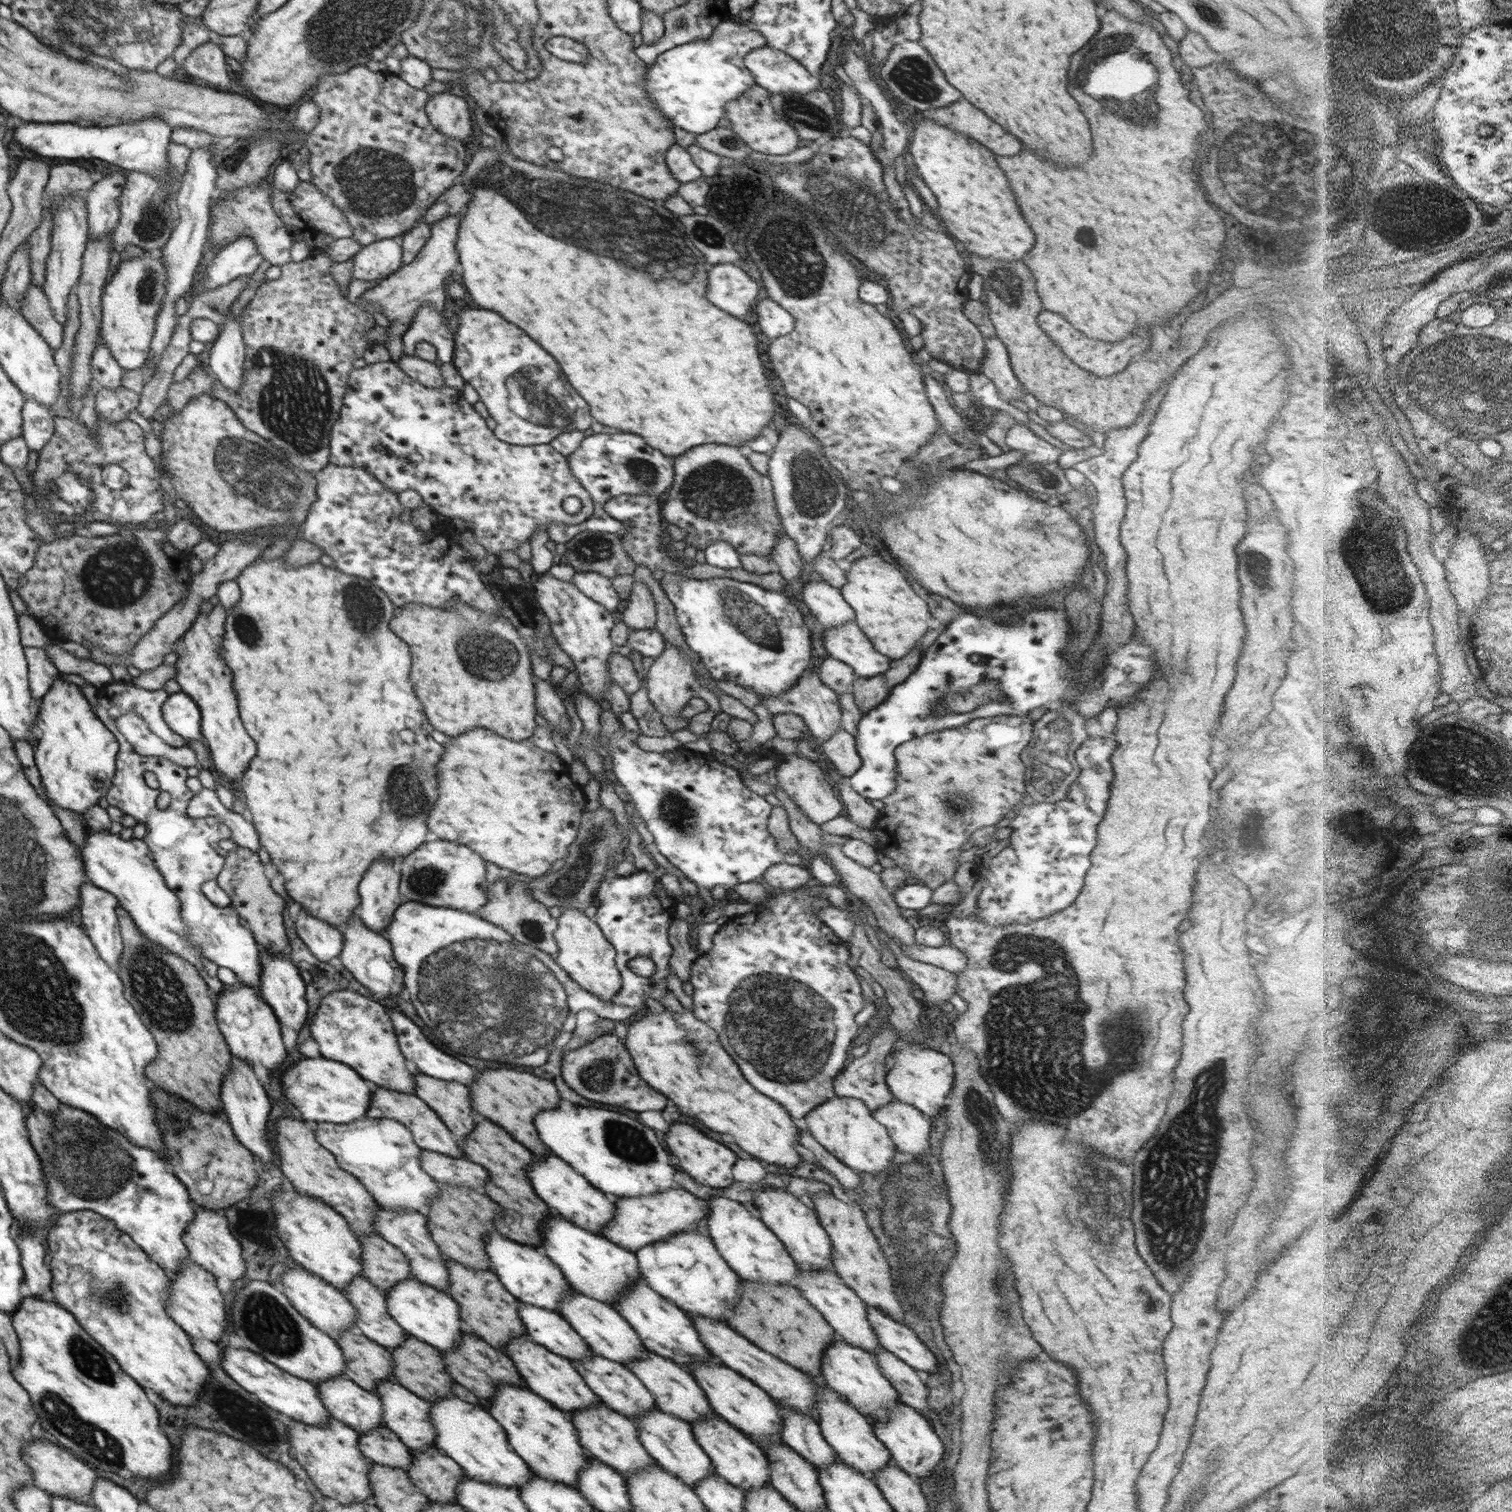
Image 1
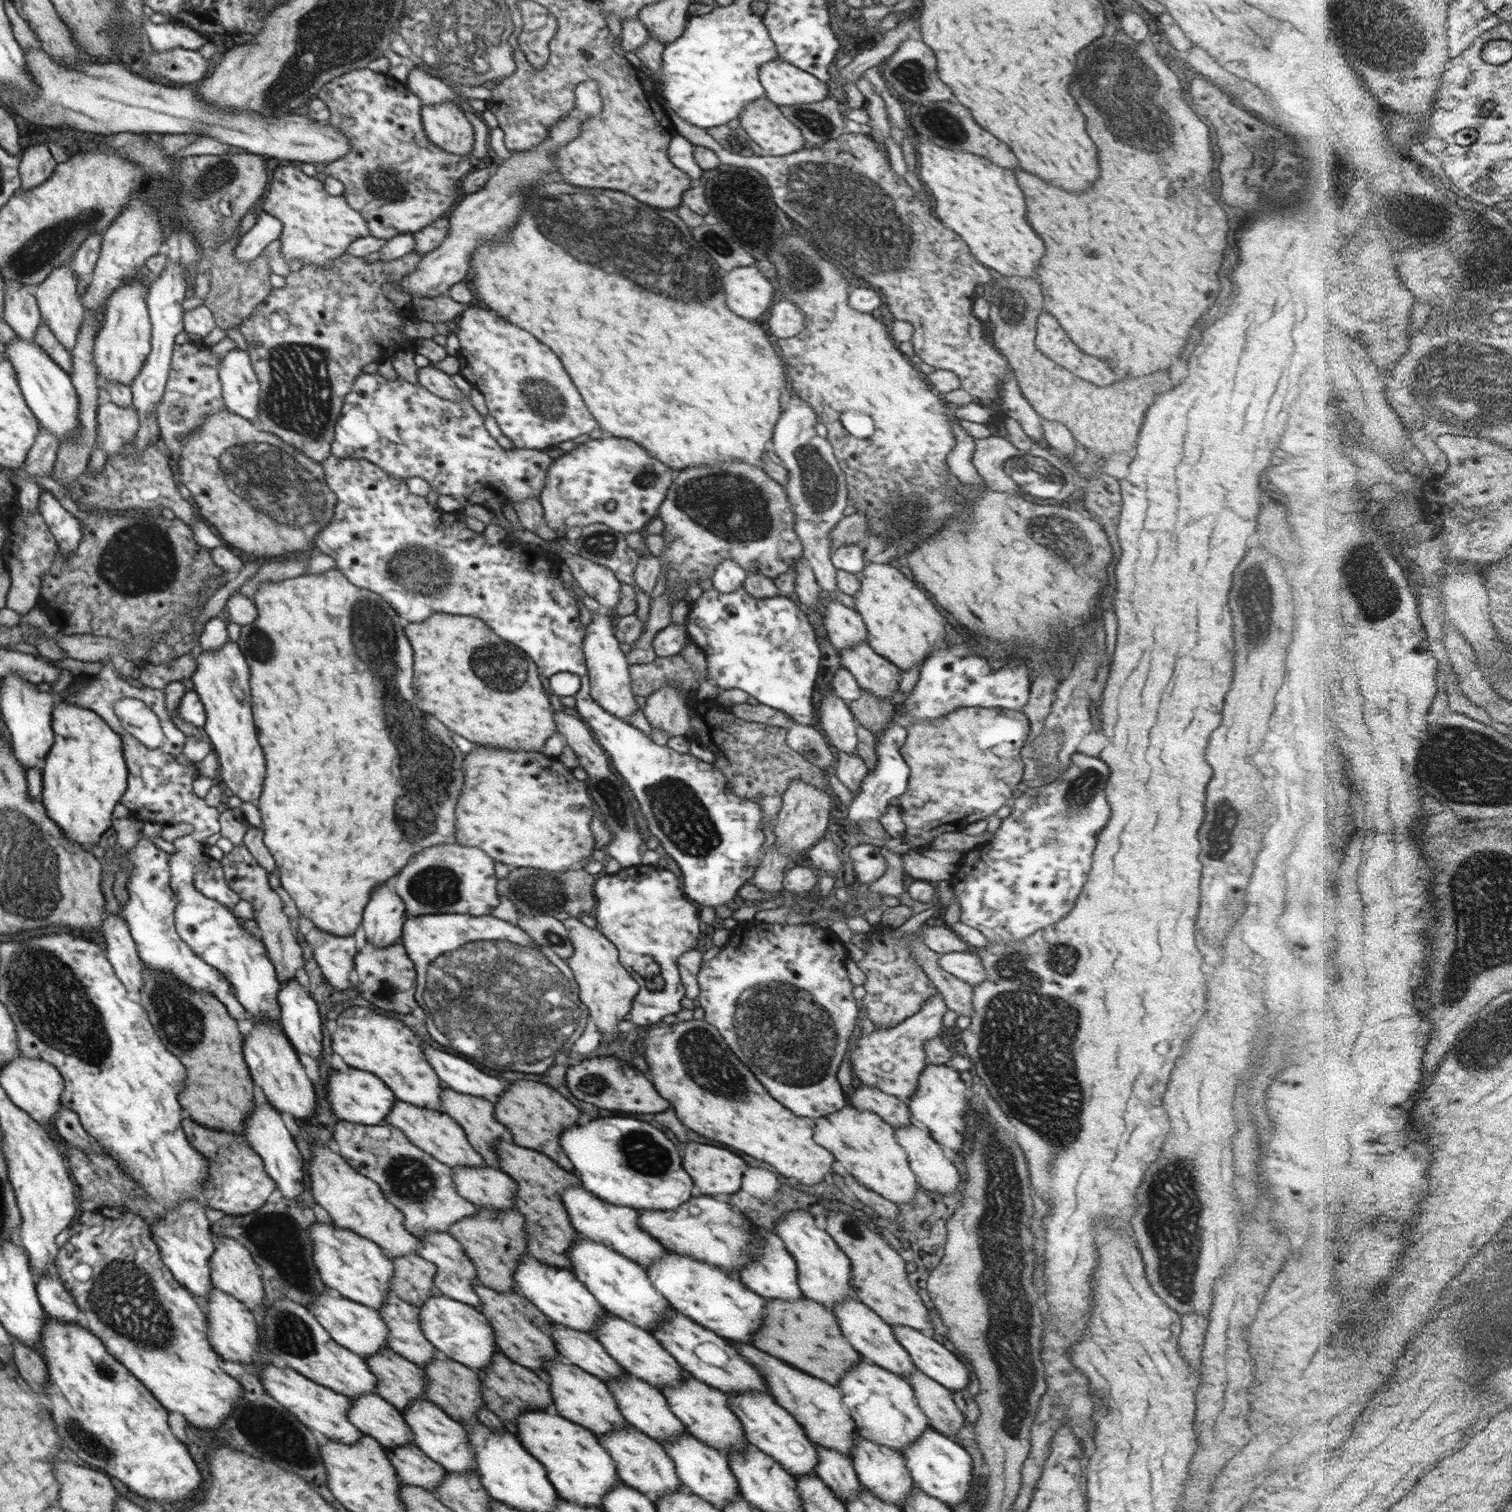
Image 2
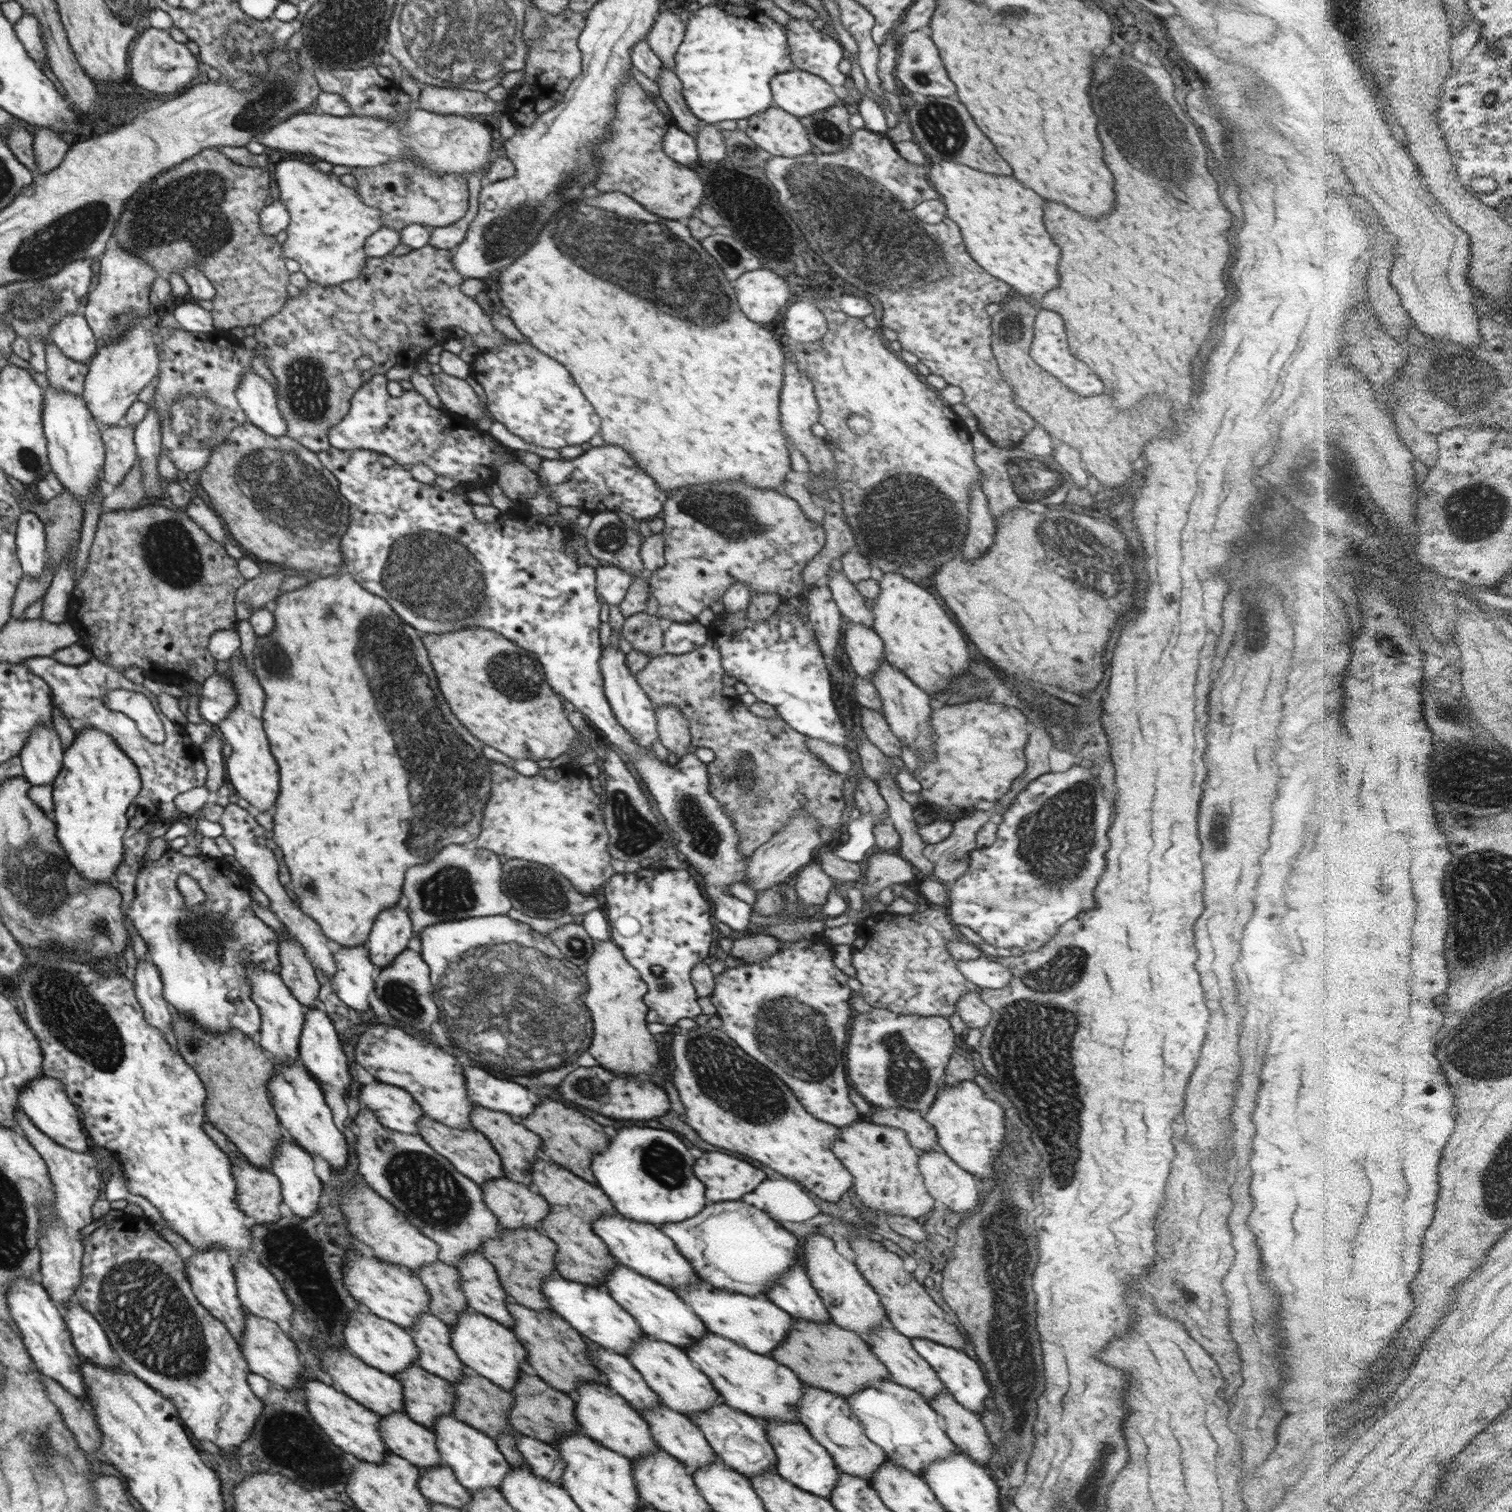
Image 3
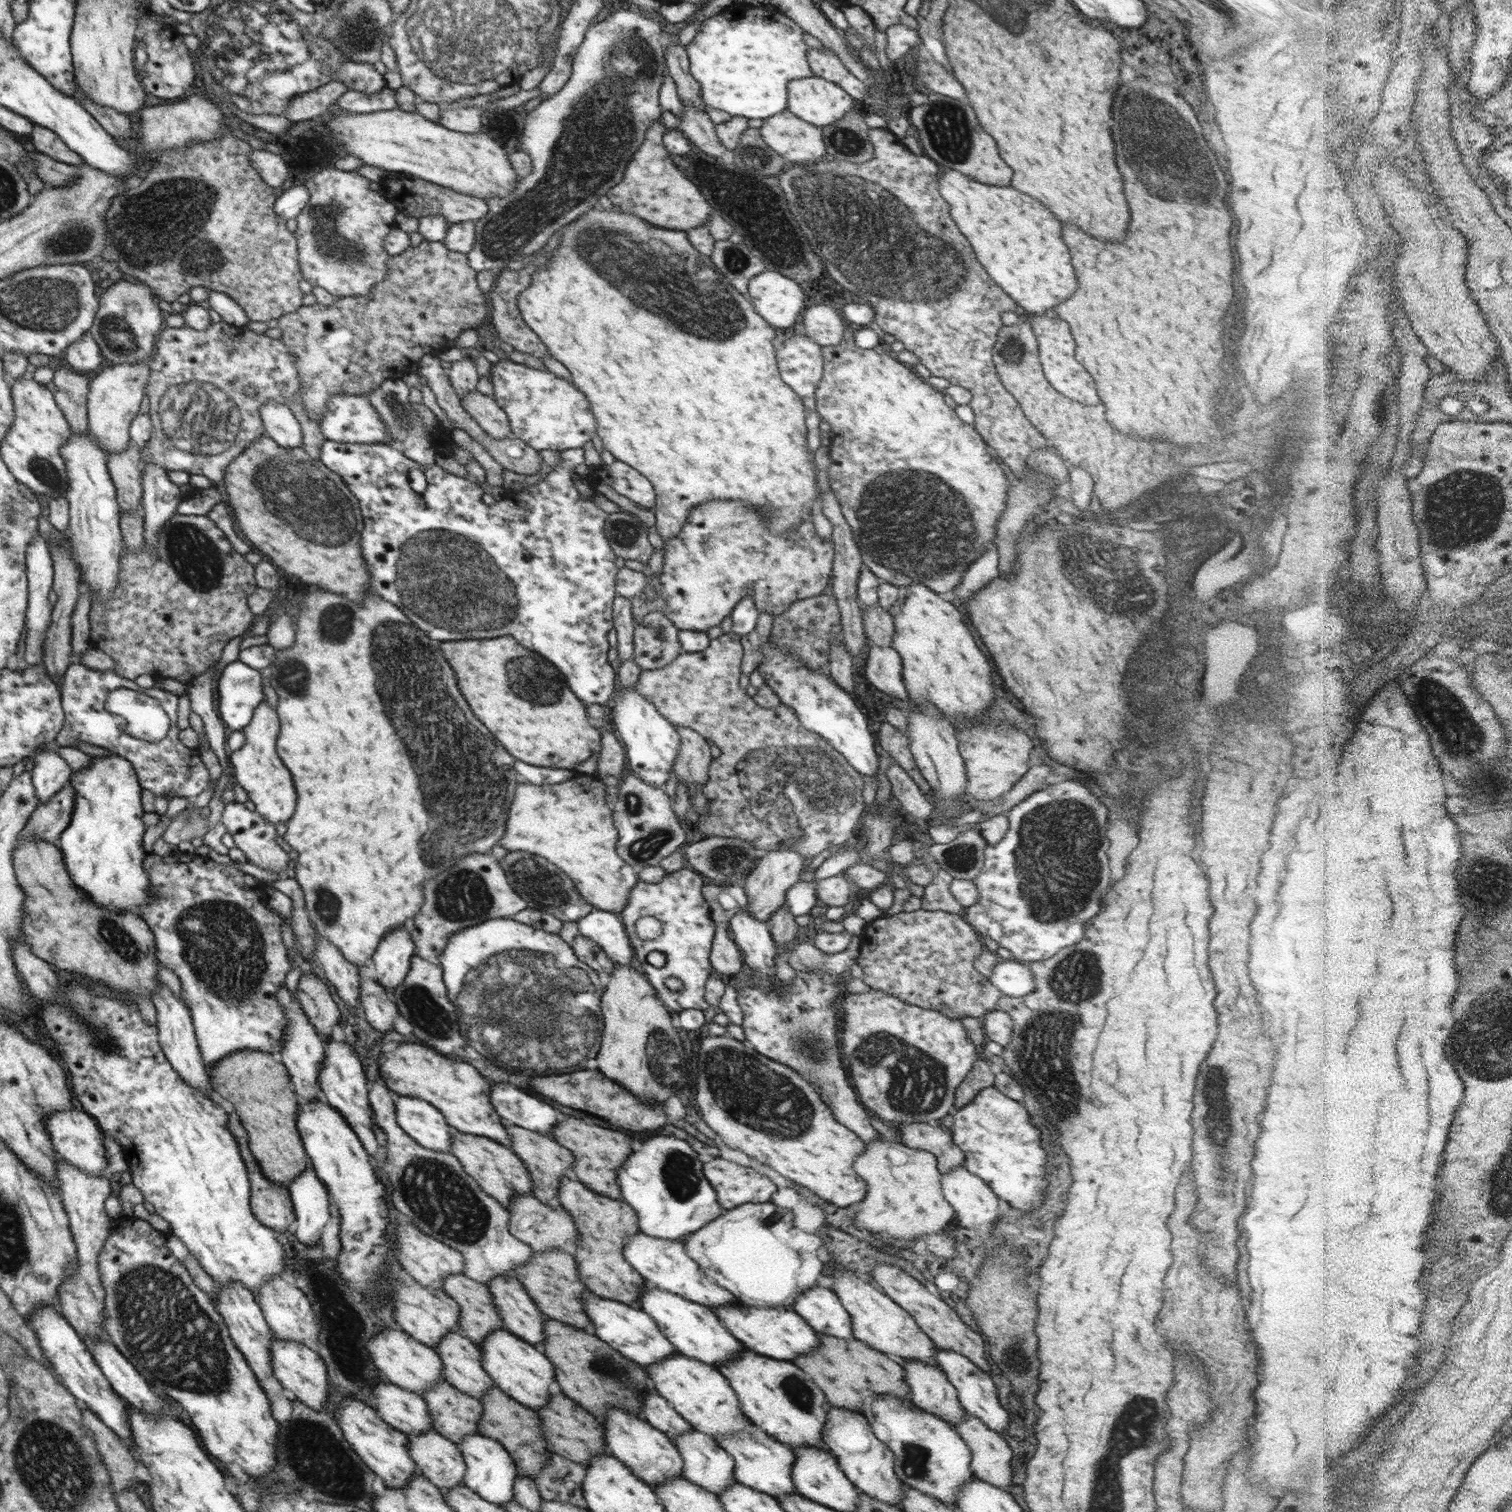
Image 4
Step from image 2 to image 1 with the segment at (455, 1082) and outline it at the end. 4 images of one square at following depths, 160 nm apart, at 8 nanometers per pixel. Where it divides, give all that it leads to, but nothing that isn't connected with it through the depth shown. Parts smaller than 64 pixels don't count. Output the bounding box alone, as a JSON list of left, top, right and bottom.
[389,1008,478,1087]

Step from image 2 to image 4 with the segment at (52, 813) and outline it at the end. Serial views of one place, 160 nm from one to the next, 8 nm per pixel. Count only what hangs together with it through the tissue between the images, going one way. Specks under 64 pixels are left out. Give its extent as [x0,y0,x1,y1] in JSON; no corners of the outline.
[58,755,151,918]

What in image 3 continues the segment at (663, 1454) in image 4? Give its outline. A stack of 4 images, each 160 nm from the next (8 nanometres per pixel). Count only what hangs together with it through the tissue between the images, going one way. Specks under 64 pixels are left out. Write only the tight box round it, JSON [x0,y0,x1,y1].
[574,1383,662,1462]

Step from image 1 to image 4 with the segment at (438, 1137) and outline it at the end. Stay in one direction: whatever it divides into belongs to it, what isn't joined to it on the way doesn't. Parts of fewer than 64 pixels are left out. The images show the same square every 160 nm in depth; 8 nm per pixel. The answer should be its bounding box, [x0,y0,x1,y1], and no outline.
[451,1129,533,1212]

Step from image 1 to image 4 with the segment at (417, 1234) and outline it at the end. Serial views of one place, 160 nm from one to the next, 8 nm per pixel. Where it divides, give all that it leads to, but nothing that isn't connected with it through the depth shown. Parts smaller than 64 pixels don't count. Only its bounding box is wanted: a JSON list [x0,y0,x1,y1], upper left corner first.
[487,1276,550,1347]

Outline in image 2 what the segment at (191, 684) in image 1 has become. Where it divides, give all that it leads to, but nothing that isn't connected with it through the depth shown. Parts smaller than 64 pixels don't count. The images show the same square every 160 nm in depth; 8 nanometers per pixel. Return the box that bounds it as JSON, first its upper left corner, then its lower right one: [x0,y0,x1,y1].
[191,641,266,803]

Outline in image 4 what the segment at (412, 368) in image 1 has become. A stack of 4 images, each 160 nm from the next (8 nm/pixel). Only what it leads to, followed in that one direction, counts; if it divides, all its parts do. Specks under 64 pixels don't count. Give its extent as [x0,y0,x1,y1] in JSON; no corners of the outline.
[460,392,513,439]

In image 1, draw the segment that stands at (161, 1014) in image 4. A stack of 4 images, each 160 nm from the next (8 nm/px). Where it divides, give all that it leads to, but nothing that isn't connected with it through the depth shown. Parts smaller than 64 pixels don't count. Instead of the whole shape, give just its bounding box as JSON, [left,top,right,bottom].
[81,883,123,966]

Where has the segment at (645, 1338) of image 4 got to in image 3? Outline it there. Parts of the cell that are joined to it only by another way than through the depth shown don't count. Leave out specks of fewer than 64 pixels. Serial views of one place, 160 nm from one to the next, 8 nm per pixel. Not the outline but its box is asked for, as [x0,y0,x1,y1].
[542,1276,648,1355]

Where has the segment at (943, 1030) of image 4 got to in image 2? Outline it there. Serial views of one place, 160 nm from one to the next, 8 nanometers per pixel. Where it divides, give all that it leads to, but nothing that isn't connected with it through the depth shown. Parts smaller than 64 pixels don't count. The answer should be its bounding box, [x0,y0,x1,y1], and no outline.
[850,992,947,1104]

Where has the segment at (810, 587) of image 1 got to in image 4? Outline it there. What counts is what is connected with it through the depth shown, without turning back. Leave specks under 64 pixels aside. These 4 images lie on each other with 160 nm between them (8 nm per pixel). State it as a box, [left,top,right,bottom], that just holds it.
[866,644,910,700]

